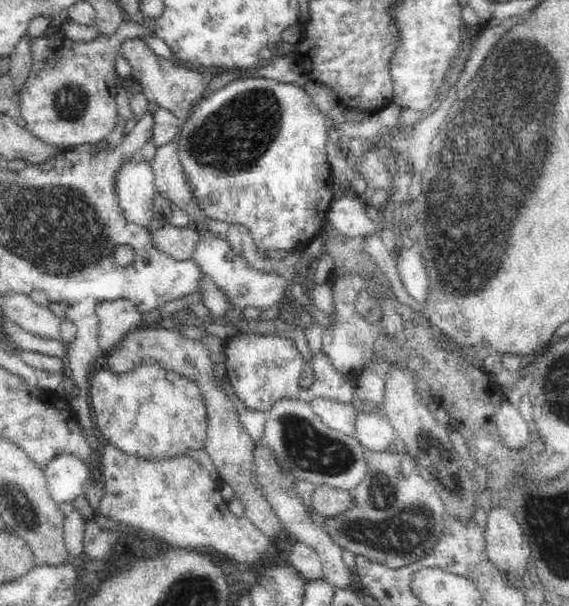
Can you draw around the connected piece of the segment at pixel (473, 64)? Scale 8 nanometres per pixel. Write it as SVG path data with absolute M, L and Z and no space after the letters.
M524 16L510 17L505 20L501 25L488 29L482 33L482 37L478 39L478 43L472 47L468 61L465 63L465 72L460 75L460 79L457 81L458 95L462 95L470 85L470 81L476 77L479 67L486 59L486 56L490 53L490 50L494 47L494 44L514 25L518 25L520 21L524 19Z

